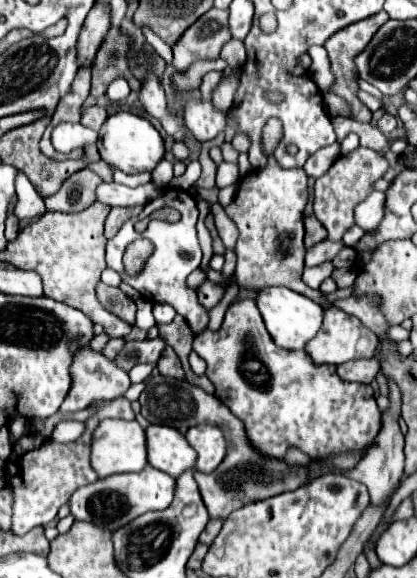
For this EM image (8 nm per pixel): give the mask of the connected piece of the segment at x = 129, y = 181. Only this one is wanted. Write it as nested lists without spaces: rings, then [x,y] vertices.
[[[115,170],[113,178],[115,178],[115,182],[125,184],[125,186],[131,186],[131,188],[137,188],[137,186],[141,186],[141,184],[151,182],[151,174],[149,174],[149,172],[141,172],[141,174],[125,174],[125,172]]]

